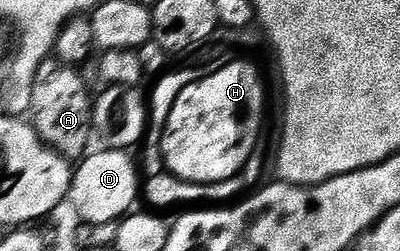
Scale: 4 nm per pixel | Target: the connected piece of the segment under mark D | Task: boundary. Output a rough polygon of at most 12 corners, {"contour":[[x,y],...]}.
{"contour":[[125,150],[90,151],[68,199],[86,224],[120,221],[139,200]]}

